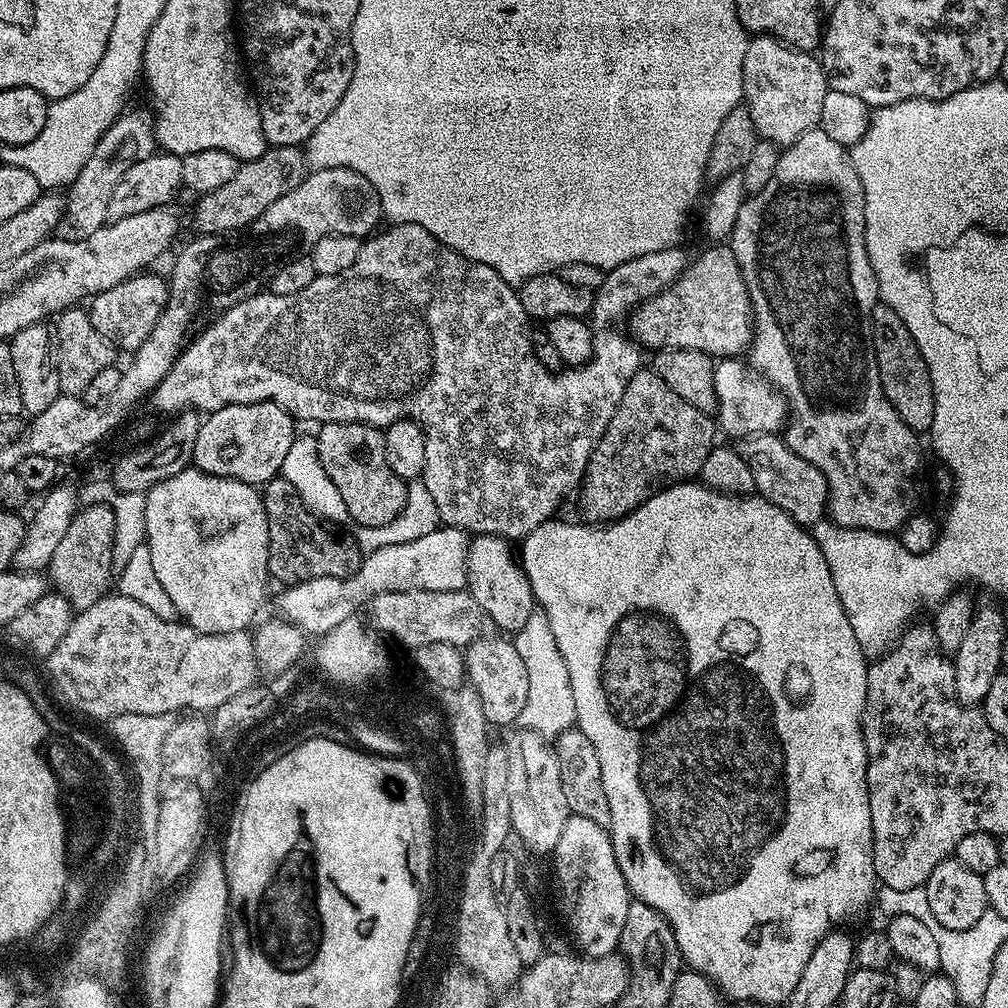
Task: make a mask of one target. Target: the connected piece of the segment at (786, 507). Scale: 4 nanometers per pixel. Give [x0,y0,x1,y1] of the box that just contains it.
[738,435,828,526]

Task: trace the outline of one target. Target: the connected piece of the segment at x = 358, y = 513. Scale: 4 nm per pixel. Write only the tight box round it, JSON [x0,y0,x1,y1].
[314,422,408,526]

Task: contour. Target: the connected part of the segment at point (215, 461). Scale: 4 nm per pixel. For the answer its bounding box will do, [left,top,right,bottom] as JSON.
[193,400,296,486]

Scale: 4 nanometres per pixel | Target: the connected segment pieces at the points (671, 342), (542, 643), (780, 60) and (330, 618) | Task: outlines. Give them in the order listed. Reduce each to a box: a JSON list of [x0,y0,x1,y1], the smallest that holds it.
[[626,243,754,358],[514,610,576,738],[742,34,830,146],[276,526,470,638]]

